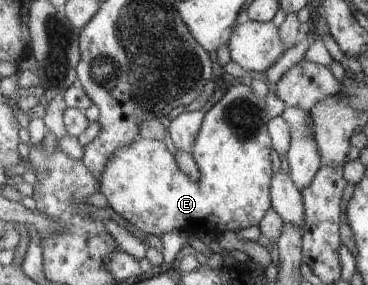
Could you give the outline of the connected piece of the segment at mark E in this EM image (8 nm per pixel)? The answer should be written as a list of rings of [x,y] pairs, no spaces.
[[[234,85],[204,114],[194,139],[191,154],[200,171],[198,181],[178,168],[165,143],[141,135],[134,143],[116,149],[114,157],[110,157],[102,173],[100,192],[117,216],[156,237],[174,229],[223,233],[258,226],[269,212],[272,197],[266,123],[264,98],[254,94],[248,85]]]

